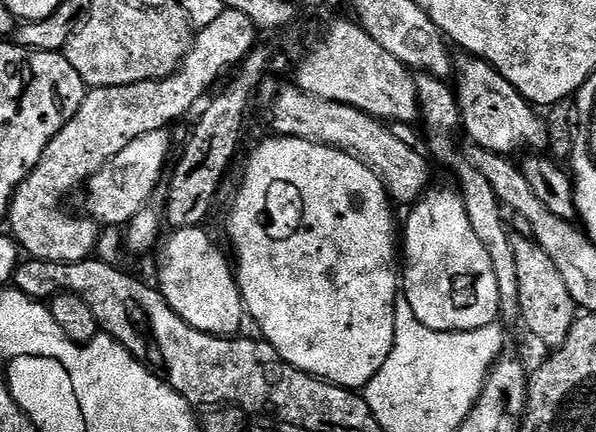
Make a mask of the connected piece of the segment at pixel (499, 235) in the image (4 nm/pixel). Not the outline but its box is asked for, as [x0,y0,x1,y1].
[415,73,520,319]

